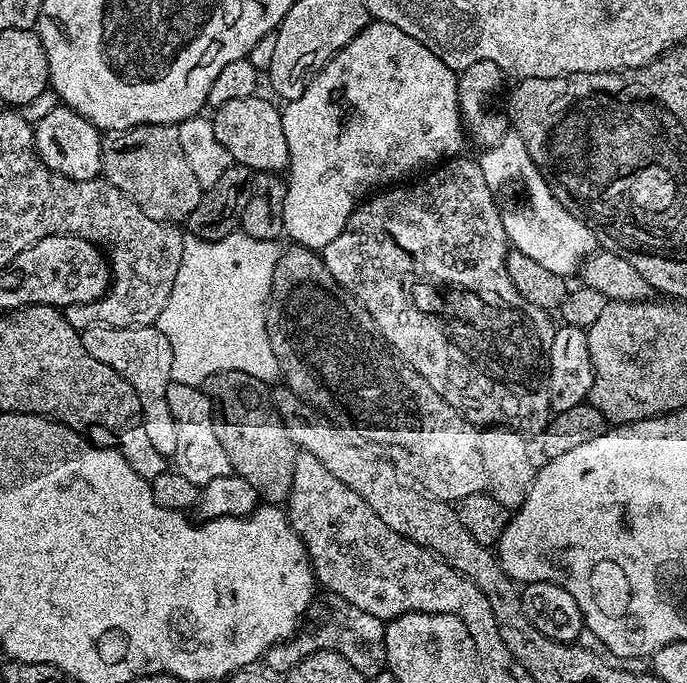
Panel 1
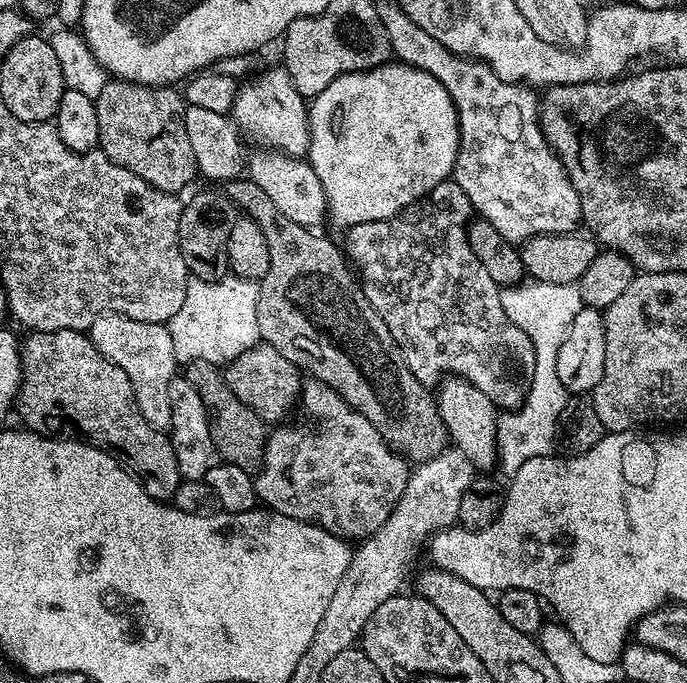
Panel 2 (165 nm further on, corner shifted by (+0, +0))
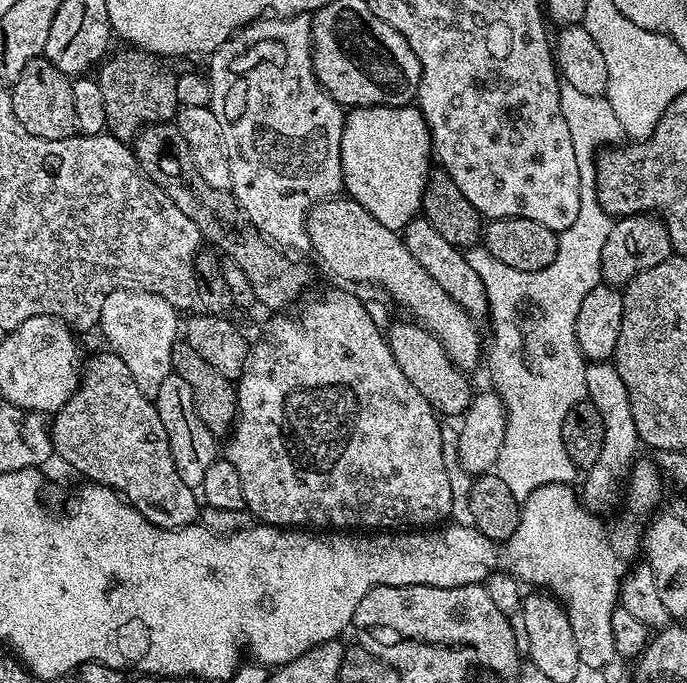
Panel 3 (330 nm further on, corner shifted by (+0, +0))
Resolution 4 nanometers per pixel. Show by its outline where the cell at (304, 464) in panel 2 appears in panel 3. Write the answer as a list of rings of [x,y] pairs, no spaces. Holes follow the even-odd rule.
[[[332,288],[329,292],[322,293],[317,300],[310,300],[303,304],[299,305],[299,308],[301,308],[297,316],[284,316],[288,314],[273,315],[276,317],[265,326],[264,333],[260,336],[260,341],[257,344],[255,341],[251,345],[248,363],[244,365],[244,372],[240,375],[240,379],[236,384],[236,422],[234,431],[226,440],[226,443],[228,443],[226,459],[232,463],[234,470],[238,470],[238,479],[242,481],[244,508],[257,521],[279,526],[285,530],[400,530],[405,526],[436,526],[441,522],[447,521],[451,517],[451,486],[450,477],[447,474],[446,465],[443,461],[442,434],[440,433],[442,420],[436,409],[430,406],[430,402],[426,402],[426,398],[422,394],[418,394],[418,390],[414,390],[414,382],[410,382],[410,378],[406,378],[406,374],[402,374],[402,370],[398,370],[398,362],[394,362],[394,354],[390,350],[385,333],[382,331],[382,328],[380,332],[379,326],[372,321],[372,316],[368,313],[367,306],[354,293],[343,292],[340,288]]]

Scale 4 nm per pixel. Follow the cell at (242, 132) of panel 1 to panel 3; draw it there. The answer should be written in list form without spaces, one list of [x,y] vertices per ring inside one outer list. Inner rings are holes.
[[[329,198],[316,204],[308,212],[308,243],[311,251],[316,251],[316,256],[333,272],[336,276],[341,276],[344,280],[353,280],[356,284],[377,284],[380,288],[385,288],[394,299],[400,304],[405,304],[413,312],[415,319],[423,324],[429,332],[434,333],[442,342],[442,346],[448,351],[448,357],[462,370],[469,370],[476,363],[482,360],[482,350],[480,354],[480,332],[476,329],[477,321],[468,312],[464,311],[422,266],[410,250],[406,250],[401,233],[395,228],[382,226],[374,214],[370,214],[358,202],[351,198]]]

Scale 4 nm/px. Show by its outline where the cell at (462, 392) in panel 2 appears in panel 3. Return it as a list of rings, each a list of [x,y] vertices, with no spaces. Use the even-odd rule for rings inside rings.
[[[419,322],[411,323],[396,324],[386,332],[388,345],[394,354],[394,362],[398,362],[398,370],[402,370],[402,374],[406,374],[410,382],[414,382],[414,390],[418,390],[418,394],[422,394],[441,417],[459,417],[467,412],[472,404],[474,389],[471,382],[464,377],[467,375],[462,369],[448,357],[448,351],[434,333],[429,332]]]

